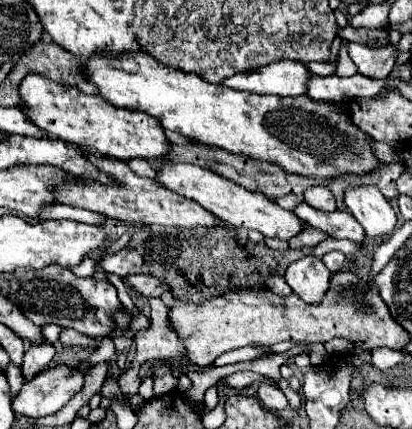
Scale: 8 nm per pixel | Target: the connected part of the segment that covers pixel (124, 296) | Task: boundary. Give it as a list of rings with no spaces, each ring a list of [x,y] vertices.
[[[108,274],[106,275],[106,279],[117,288],[119,300],[130,314],[131,324],[135,316],[139,313],[139,310],[131,299],[129,287],[127,287],[125,283],[123,283],[122,279],[117,275]]]

